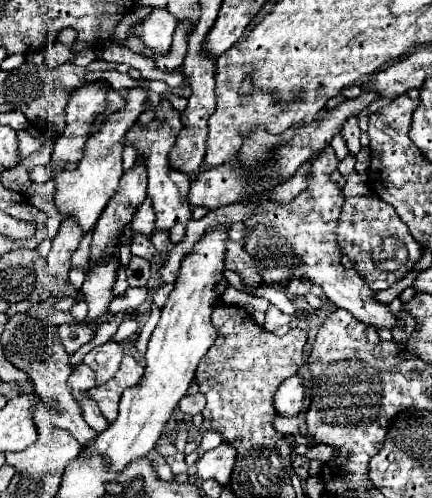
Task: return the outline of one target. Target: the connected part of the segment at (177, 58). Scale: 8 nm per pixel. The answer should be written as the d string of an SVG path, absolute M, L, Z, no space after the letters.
M178 25L176 27L176 33L174 33L174 43L172 43L172 49L166 57L160 57L156 55L156 67L160 67L162 71L172 71L176 67L182 65L184 57L186 57L186 29L190 29L190 25Z

